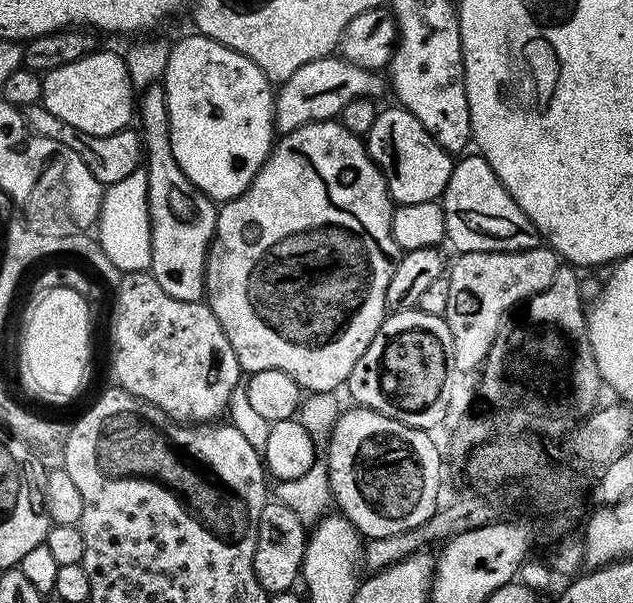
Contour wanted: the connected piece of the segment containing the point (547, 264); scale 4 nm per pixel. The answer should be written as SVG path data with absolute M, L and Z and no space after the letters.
M541 245L535 247L534 249L526 249L525 251L465 251L463 253L457 254L455 256L457 259L451 260L450 266L446 271L446 278L448 284L450 285L450 298L448 304L446 305L446 313L443 315L444 320L450 325L450 337L454 341L454 361L452 362L453 368L457 372L460 371L472 371L475 372L477 369L483 368L486 357L488 356L488 350L490 345L494 341L494 337L498 333L501 323L505 322L508 310L517 303L517 305L523 304L525 301L532 298L532 296L537 295L542 289L546 289L553 281L556 276L556 272L561 270L562 260L551 247L547 245Z

